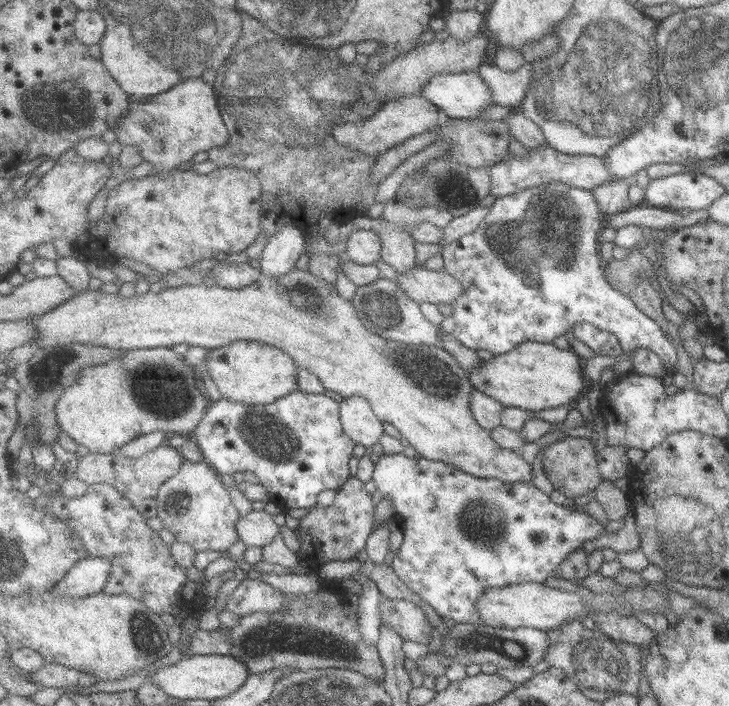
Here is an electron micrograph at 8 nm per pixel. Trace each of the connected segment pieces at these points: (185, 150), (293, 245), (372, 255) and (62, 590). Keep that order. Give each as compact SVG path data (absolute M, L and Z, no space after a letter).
M188 78L181 86L174 86L171 90L149 97L143 102L135 102L120 118L115 128L117 140L125 146L136 146L143 158L153 165L154 173L174 172L181 164L191 164L199 152L207 152L211 148L221 147L230 139L230 130L223 118L223 110L219 105L218 90L214 85L207 84L201 78Z
M288 224L268 240L260 255L260 270L265 276L280 278L297 268L298 260L306 252L307 236L304 232Z
M359 229L346 240L347 259L357 264L370 265L381 258L381 237L373 229Z
M90 556L75 563L75 566L53 588L56 597L85 598L101 592L111 573L114 562L107 557Z

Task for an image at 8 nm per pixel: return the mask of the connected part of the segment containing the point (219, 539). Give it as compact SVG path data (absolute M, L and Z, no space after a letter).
M206 460L186 461L179 474L160 488L158 518L175 536L175 540L187 543L196 552L212 550L221 553L240 540L236 522L241 516L233 506L228 487L221 482L220 475Z

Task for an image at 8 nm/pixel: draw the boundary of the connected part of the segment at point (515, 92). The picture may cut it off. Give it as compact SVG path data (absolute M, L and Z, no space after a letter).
M488 61L479 65L476 73L488 86L492 104L511 108L520 104L524 92L528 89L533 76L531 68L531 62L524 62L517 70L509 72Z

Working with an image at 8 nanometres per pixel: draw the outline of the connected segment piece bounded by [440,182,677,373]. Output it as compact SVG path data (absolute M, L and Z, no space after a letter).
M560 182L524 188L505 197L490 199L483 220L473 232L450 242L440 252L444 260L443 268L463 286L461 296L451 303L453 312L441 322L445 333L456 336L467 348L487 350L495 356L505 354L525 341L551 343L553 338L571 331L577 322L587 322L614 334L623 353L648 348L662 364L671 365L670 373L677 371L677 352L663 337L658 324L645 316L627 295L615 290L605 280L599 262L600 244L597 242L603 228L603 213L590 190L569 187Z

